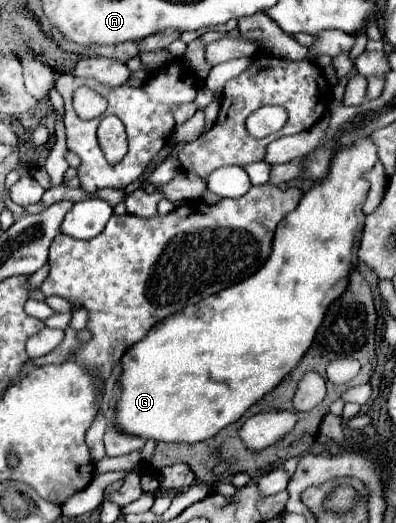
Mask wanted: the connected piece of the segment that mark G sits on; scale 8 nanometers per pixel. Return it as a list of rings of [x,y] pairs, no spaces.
[[[367,137],[367,139],[357,139],[355,143],[349,143],[347,147],[339,147],[339,151],[335,151],[335,155],[331,157],[331,163],[329,163],[329,169],[327,169],[327,175],[315,183],[299,201],[297,209],[291,211],[277,227],[275,231],[275,239],[273,239],[273,251],[271,251],[271,257],[267,259],[265,267],[261,267],[253,277],[245,279],[243,283],[239,285],[233,285],[233,287],[227,287],[207,299],[201,299],[195,305],[191,307],[185,307],[183,311],[177,311],[175,315],[159,321],[155,327],[151,327],[151,331],[139,341],[135,343],[127,355],[123,357],[123,373],[119,375],[117,379],[117,385],[121,389],[121,395],[117,397],[117,403],[115,403],[115,411],[113,411],[113,419],[111,423],[115,425],[117,431],[125,433],[125,435],[135,435],[135,437],[143,437],[143,439],[153,439],[153,441],[167,441],[167,443],[199,443],[199,441],[205,441],[205,439],[211,439],[215,437],[223,427],[227,427],[229,423],[235,423],[257,399],[261,399],[265,393],[269,393],[297,363],[299,359],[305,355],[305,351],[309,349],[313,337],[315,337],[315,331],[319,329],[323,317],[325,317],[325,311],[327,307],[345,291],[347,287],[347,281],[349,281],[349,273],[353,269],[353,247],[355,247],[355,233],[357,233],[357,239],[359,239],[359,233],[363,231],[363,219],[365,219],[365,213],[363,213],[363,203],[367,199],[367,193],[369,193],[369,181],[365,179],[365,173],[369,169],[373,169],[373,165],[377,163],[377,149],[375,149],[375,143]]]

